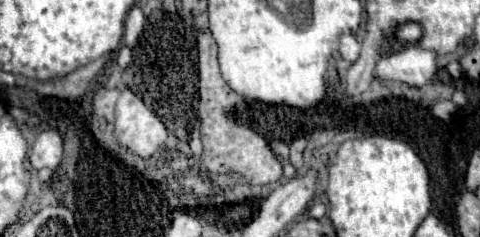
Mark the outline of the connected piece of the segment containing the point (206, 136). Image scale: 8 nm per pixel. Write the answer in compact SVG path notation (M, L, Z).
M197 31L197 49L199 49L199 117L201 117L201 141L203 141L203 153L201 161L211 173L229 173L235 171L243 175L253 185L265 185L281 179L281 165L277 163L273 151L269 149L267 141L255 133L249 127L243 127L237 123L235 117L231 117L231 111L237 105L243 105L243 97L237 95L221 77L219 63L217 63L217 43L209 31Z

